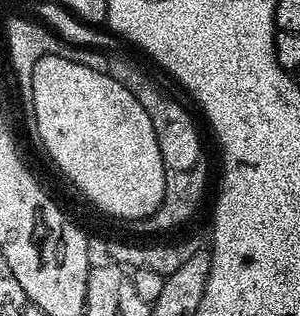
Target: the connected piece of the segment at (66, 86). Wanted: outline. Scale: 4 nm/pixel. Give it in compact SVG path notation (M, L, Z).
M45 58L45 62L37 65L37 82L33 82L33 90L37 90L37 118L39 124L35 128L35 134L41 137L49 158L81 189L85 198L90 198L99 209L110 219L116 214L149 214L153 206L157 206L157 198L161 198L161 158L157 158L157 142L153 142L153 130L149 130L149 118L141 114L142 105L139 100L119 80L107 76L103 72L95 72L95 68L76 66L74 62L61 62L61 58Z

